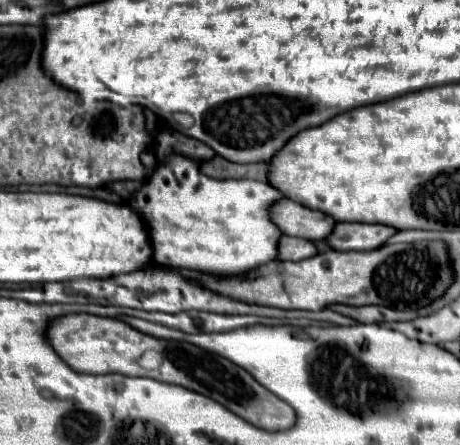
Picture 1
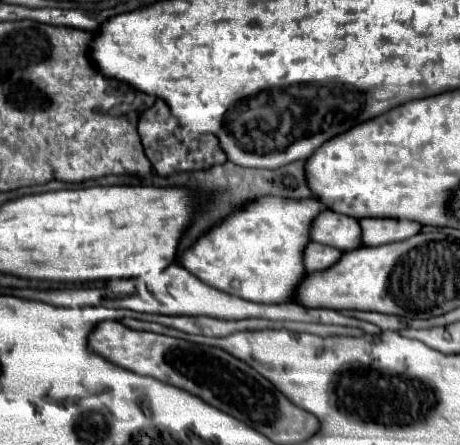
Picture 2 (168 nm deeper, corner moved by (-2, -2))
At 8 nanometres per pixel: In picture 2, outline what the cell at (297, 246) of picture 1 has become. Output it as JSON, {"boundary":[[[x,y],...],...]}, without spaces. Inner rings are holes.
{"boundary":[[[311,241],[303,253],[303,265],[305,265],[307,273],[309,271],[321,271],[321,269],[331,267],[339,257],[341,257],[339,249]]]}

